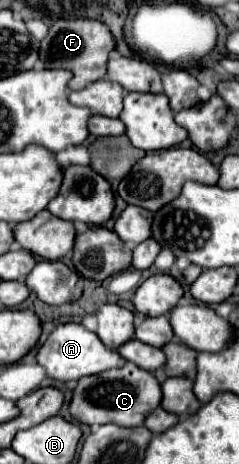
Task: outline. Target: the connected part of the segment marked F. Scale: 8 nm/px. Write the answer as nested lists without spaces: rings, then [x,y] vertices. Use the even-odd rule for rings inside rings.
[[[77,18],[77,20],[57,20],[47,38],[41,42],[41,62],[53,68],[63,68],[73,72],[71,90],[83,90],[91,82],[101,80],[107,74],[107,58],[115,48],[115,38],[109,28],[99,20]]]

